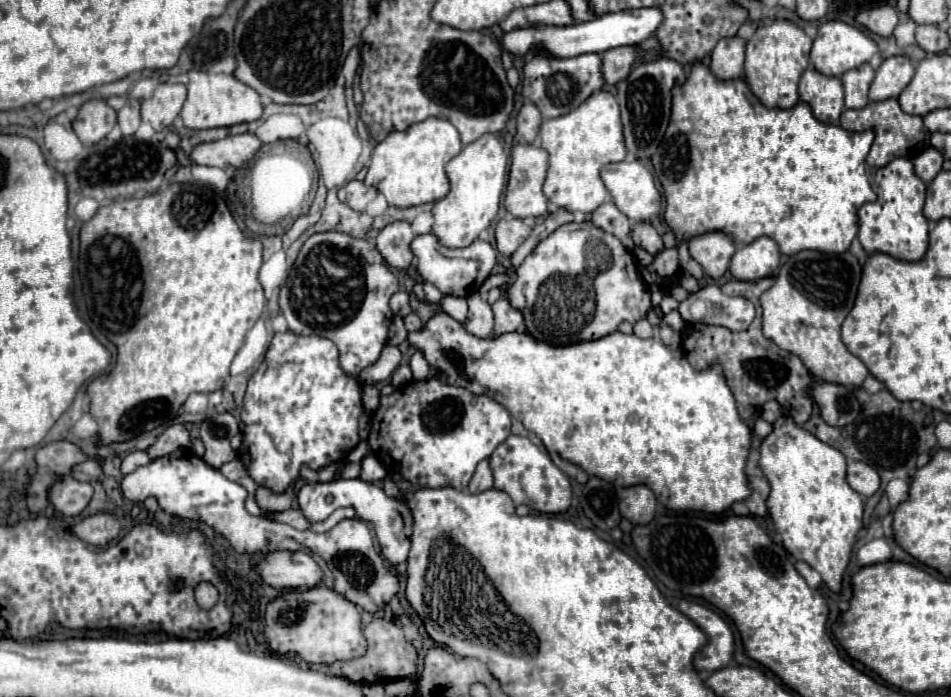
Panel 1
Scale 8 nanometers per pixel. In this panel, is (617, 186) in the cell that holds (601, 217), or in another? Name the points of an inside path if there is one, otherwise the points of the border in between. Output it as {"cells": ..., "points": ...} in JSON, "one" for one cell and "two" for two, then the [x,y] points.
{"cells":"two","points":[[609,199],[616,205],[616,208],[618,208],[620,212],[623,212],[629,218],[629,221],[631,221],[632,224]]}

